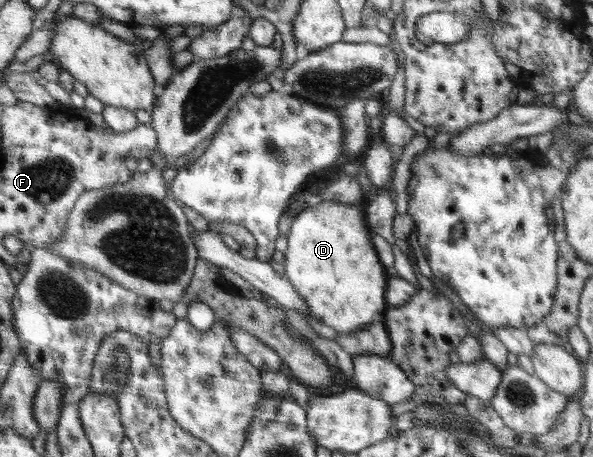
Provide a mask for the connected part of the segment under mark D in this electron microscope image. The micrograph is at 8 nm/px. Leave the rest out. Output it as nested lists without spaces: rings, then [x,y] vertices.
[[[331,199],[298,210],[287,234],[284,274],[295,291],[304,299],[313,318],[339,332],[355,332],[367,327],[376,313],[387,308],[384,296],[389,277],[374,249],[363,208],[354,204],[337,203]]]

